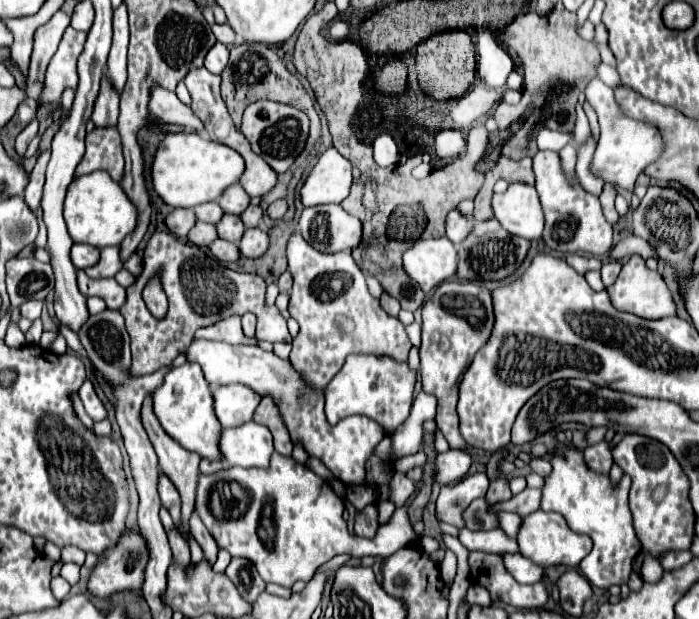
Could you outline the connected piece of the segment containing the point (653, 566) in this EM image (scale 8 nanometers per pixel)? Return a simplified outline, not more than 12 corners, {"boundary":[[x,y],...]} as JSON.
{"boundary":[[643,552],[641,578],[657,582],[663,576],[663,568],[657,558]]}

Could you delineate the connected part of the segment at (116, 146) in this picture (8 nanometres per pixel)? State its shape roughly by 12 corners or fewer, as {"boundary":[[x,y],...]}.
{"boundary":[[117,128],[87,134],[87,152],[75,176],[105,170],[123,176]]}

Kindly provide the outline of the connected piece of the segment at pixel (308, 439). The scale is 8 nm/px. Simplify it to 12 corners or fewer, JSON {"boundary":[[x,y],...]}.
{"boundary":[[193,340],[209,386],[271,394],[293,442],[343,484],[363,484],[383,440],[367,416],[335,426],[323,392],[259,346]]}

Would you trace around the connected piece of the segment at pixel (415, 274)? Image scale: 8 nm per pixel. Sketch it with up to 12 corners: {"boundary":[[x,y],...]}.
{"boundary":[[419,238],[403,268],[423,292],[455,276],[457,248]]}

